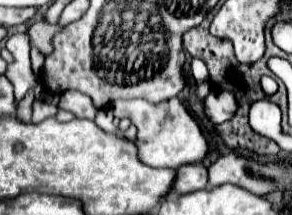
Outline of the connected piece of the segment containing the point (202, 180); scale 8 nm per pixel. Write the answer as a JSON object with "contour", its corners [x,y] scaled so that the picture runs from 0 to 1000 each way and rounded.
{"contour":[[[634,763],[606,781],[606,865],[592,874],[592,902],[647,902],[668,884],[709,874],[716,828],[709,828],[709,781],[682,763]]]}

